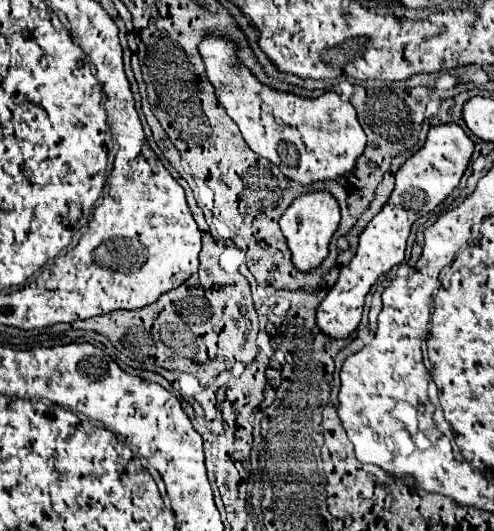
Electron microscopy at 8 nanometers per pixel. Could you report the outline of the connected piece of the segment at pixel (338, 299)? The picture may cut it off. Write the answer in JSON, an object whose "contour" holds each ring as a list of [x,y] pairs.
{"contour":[[[455,124],[431,126],[427,142],[417,150],[395,174],[395,190],[385,202],[383,210],[367,224],[359,238],[359,248],[355,258],[341,268],[337,284],[327,292],[325,300],[317,308],[317,328],[327,338],[349,338],[351,332],[361,324],[363,304],[371,284],[393,266],[403,262],[405,244],[415,220],[423,214],[429,214],[437,204],[441,204],[461,182],[461,176],[473,154],[473,140],[467,132]]]}

